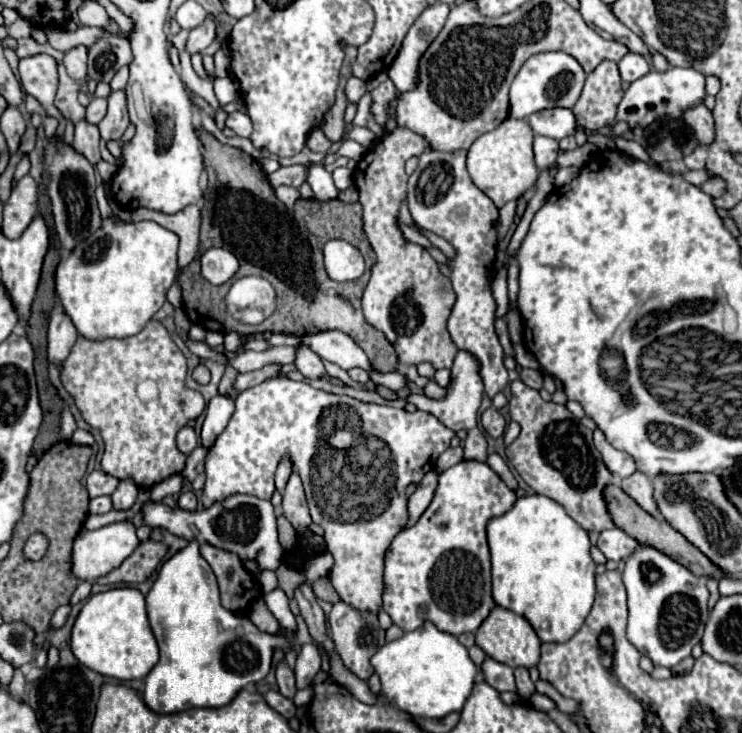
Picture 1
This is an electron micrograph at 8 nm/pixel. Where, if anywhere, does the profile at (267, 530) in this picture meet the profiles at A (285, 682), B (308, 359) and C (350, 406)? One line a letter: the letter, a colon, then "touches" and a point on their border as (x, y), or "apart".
A: apart
B: apart
C: touches (238, 493)

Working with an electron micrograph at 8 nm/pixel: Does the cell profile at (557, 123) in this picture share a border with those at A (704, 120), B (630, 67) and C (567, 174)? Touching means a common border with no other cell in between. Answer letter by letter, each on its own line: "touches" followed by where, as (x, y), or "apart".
A: apart
B: apart
C: apart

